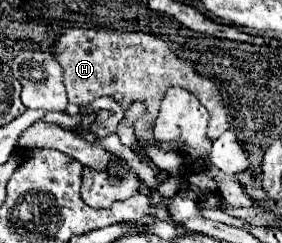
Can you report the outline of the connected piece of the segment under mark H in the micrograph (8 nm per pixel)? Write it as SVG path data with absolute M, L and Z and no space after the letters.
M67 28L53 48L55 60L63 68L63 82L67 88L69 102L77 106L87 106L95 98L111 96L121 102L123 108L129 108L133 102L141 100L147 104L149 112L143 120L135 122L135 134L139 144L151 142L163 150L175 150L173 144L163 144L153 138L153 120L157 118L157 106L161 104L165 92L171 86L181 86L193 92L211 114L209 138L219 138L225 130L231 128L233 116L221 98L221 90L215 80L203 76L195 70L195 64L173 54L171 46L155 34L147 32L121 32L121 30L95 30L95 28Z

